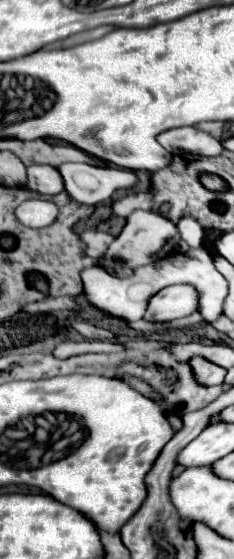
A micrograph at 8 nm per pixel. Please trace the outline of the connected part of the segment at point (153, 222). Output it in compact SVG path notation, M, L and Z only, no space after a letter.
M132 210L126 216L126 224L124 224L122 232L114 238L108 252L102 256L102 264L106 268L112 268L118 262L124 262L126 266L148 264L148 262L154 262L158 256L168 254L170 246L176 244L178 240L180 240L180 234L170 220L166 220L160 214L154 214L150 210Z

